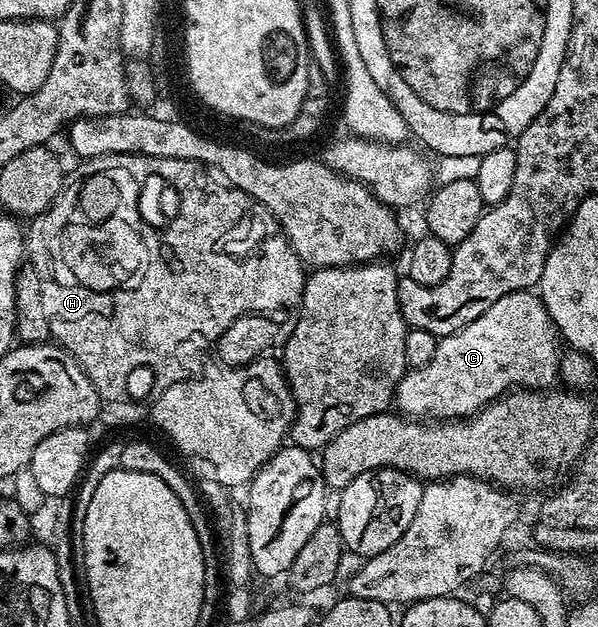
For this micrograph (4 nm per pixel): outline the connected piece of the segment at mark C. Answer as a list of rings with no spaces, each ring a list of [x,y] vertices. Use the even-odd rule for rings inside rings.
[[[526,291],[503,295],[499,303],[491,303],[479,319],[467,323],[459,331],[440,338],[435,347],[435,359],[418,369],[409,369],[397,384],[395,409],[409,419],[432,419],[434,422],[468,419],[481,412],[491,401],[504,397],[507,391],[520,387],[525,391],[545,391],[559,377],[559,334],[547,307],[536,292]]]

